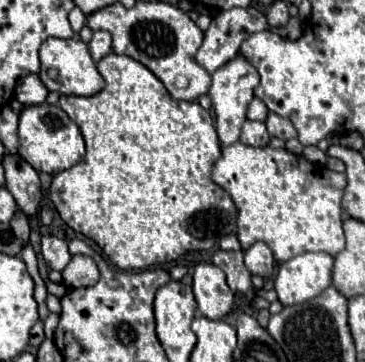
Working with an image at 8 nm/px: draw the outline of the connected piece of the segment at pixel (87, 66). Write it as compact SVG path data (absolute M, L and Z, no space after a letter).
M47 38L41 44L39 58L41 58L39 78L47 90L55 90L59 94L73 94L73 96L93 96L99 90L103 90L103 86L105 86L105 80L99 74L93 58L89 54L89 46L85 42L81 42L81 38L69 38L69 40Z

